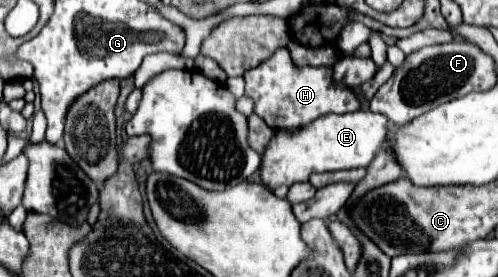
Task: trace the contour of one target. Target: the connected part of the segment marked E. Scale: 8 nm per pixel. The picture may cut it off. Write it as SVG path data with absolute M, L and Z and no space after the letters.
M355 111L345 115L329 113L313 123L301 127L297 133L277 133L269 141L261 161L261 179L269 189L279 185L291 187L293 183L307 181L311 173L323 171L345 171L357 167L369 167L377 151L385 143L389 131L389 121L385 115L373 111Z

